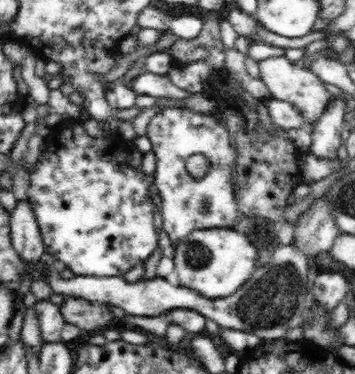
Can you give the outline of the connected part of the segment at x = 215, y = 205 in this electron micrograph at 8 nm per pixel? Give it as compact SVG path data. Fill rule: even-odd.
M167 107L151 119L147 125L146 137L151 141L152 152L156 156L156 171L152 177L154 185L157 186L157 192L161 196L162 229L167 232L172 248L195 229L233 229L237 219L242 216L237 209L235 183L233 183L233 166L237 164L237 149L225 126L219 124L211 114L198 114L187 107ZM191 156L203 156L208 159L208 171L201 178L193 177L186 168L187 158Z

